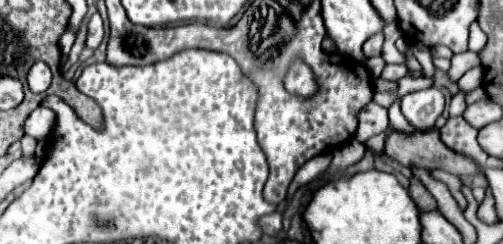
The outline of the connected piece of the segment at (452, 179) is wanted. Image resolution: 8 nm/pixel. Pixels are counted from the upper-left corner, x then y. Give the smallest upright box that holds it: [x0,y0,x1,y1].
[432,170,466,210]

